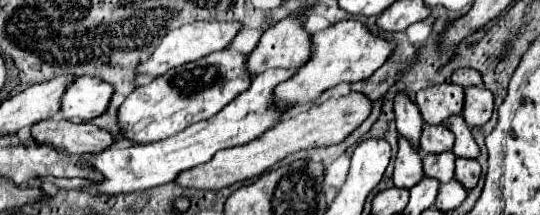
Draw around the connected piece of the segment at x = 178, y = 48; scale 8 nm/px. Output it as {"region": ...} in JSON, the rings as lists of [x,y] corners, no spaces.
{"region":[[[213,20],[213,22],[193,22],[193,24],[185,24],[181,28],[175,28],[161,40],[161,44],[151,54],[151,58],[147,62],[139,64],[139,72],[151,74],[151,76],[161,76],[175,66],[201,60],[201,58],[205,58],[217,50],[225,50],[231,44],[231,40],[239,34],[241,26],[243,26],[241,22],[217,22],[217,20]]]}

